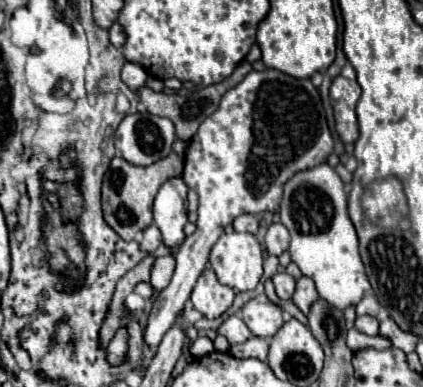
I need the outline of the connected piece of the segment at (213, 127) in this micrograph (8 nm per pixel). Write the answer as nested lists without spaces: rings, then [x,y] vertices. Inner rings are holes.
[[[264,69],[264,71],[250,71],[242,83],[232,87],[224,93],[220,99],[218,109],[206,117],[196,135],[190,139],[186,153],[184,153],[184,183],[196,191],[198,195],[198,221],[196,231],[186,237],[184,245],[174,253],[176,259],[176,271],[170,281],[170,285],[158,293],[152,313],[148,317],[148,325],[144,329],[144,341],[148,347],[156,349],[164,337],[164,333],[172,327],[174,315],[184,309],[186,301],[190,299],[190,293],[202,275],[202,271],[208,267],[210,249],[218,241],[218,237],[224,233],[232,221],[242,213],[262,213],[262,211],[278,211],[278,203],[282,199],[282,187],[284,183],[296,173],[306,167],[316,167],[318,163],[324,163],[326,157],[332,153],[334,139],[330,135],[324,107],[320,101],[318,89],[312,85],[310,79],[294,79],[278,69]]]

